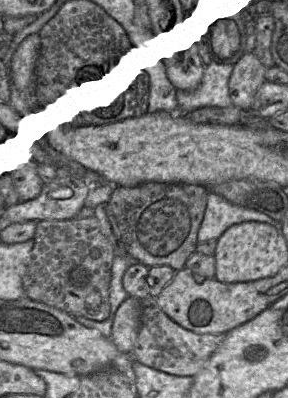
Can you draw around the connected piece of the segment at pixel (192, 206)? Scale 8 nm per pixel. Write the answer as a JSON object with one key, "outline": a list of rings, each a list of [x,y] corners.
{"outline":[[[141,182],[113,185],[105,203],[120,233],[122,250],[150,267],[167,265],[177,271],[195,252],[197,233],[204,217],[208,188],[185,183]]]}

